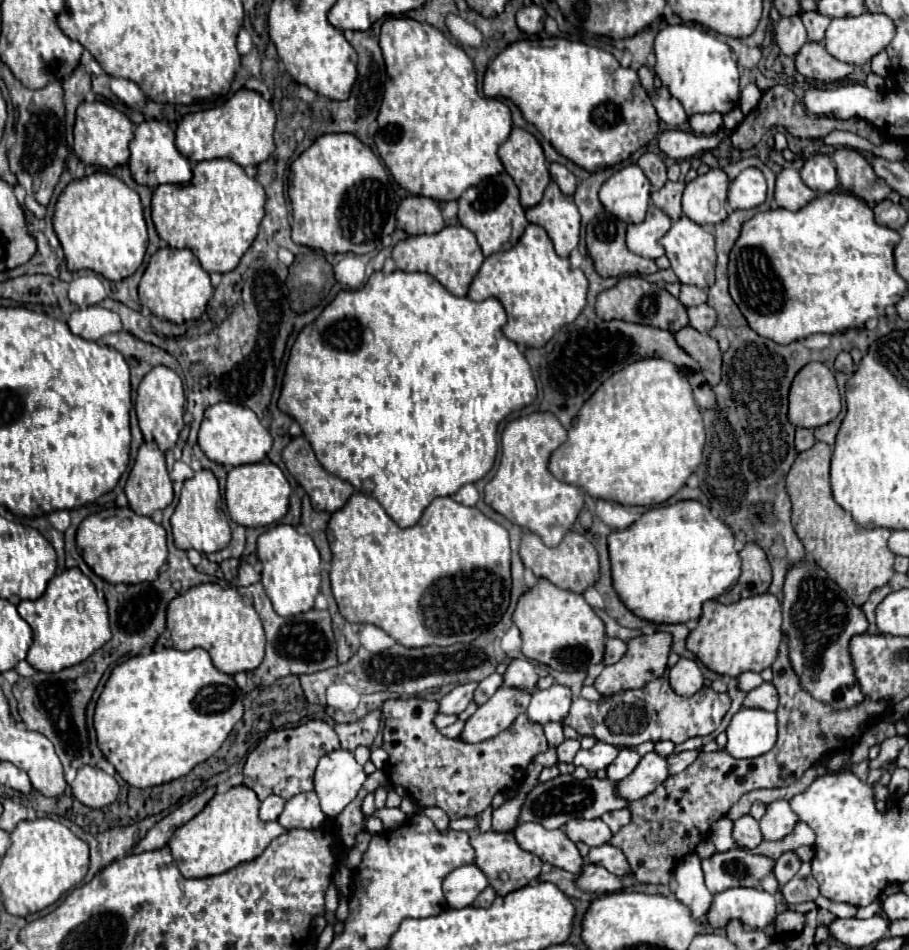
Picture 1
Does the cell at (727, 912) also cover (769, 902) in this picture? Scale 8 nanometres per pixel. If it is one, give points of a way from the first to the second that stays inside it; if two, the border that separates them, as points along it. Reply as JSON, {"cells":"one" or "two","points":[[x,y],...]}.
{"cells":"one","points":[[724,909],[732,895]]}

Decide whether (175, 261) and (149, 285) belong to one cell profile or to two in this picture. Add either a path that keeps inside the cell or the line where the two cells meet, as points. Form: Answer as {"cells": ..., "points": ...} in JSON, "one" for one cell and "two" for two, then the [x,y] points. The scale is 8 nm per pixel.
{"cells":"one","points":[[153,271]]}

